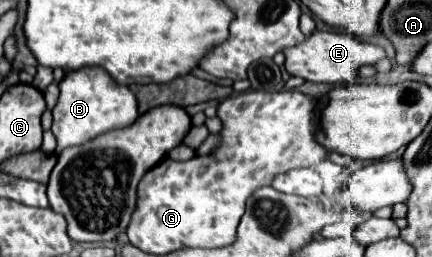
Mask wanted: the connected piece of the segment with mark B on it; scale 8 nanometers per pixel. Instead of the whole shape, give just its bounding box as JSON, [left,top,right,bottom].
[52,67,138,155]

